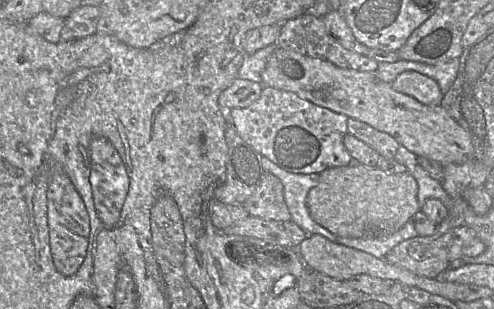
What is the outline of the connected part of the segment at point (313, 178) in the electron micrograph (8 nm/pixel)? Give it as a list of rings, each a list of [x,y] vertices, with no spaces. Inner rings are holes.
[[[265,156],[261,157],[264,171],[275,175],[283,184],[284,200],[291,215],[291,220],[308,235],[319,234],[336,242],[337,236],[322,227],[311,217],[306,205],[306,197],[311,188],[319,182],[319,174],[299,174],[289,172]]]

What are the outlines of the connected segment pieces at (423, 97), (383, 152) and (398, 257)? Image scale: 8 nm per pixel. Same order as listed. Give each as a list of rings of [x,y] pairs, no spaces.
[[[412,70],[400,73],[391,86],[395,91],[411,96],[420,103],[429,106],[440,104],[443,97],[435,80]]]
[[[354,118],[347,120],[348,133],[363,141],[381,156],[392,159],[399,143],[388,133],[379,131],[367,123]]]
[[[450,213],[429,236],[415,236],[392,248],[384,257],[386,262],[412,273],[436,278],[449,268],[447,255],[456,228],[464,225],[464,217]]]

